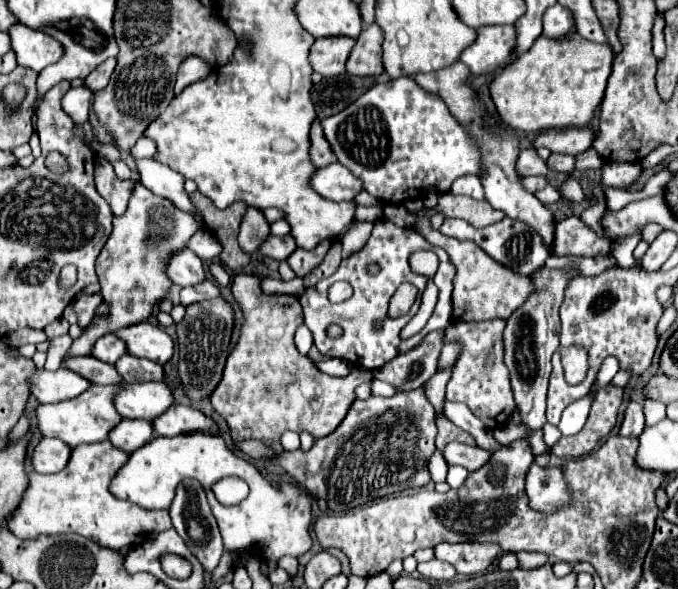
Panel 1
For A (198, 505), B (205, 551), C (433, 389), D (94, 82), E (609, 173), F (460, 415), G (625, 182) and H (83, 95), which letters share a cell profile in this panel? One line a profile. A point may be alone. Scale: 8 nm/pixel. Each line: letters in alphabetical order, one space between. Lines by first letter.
A B
C
D
E G
F
H

